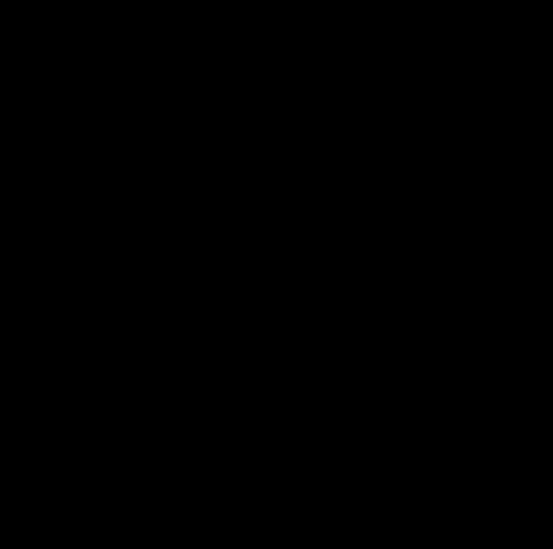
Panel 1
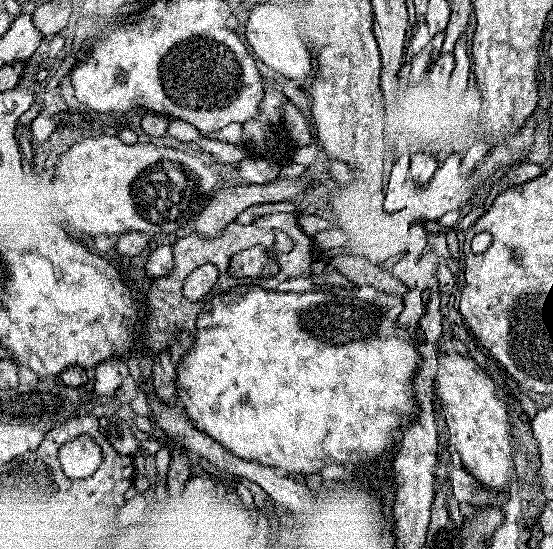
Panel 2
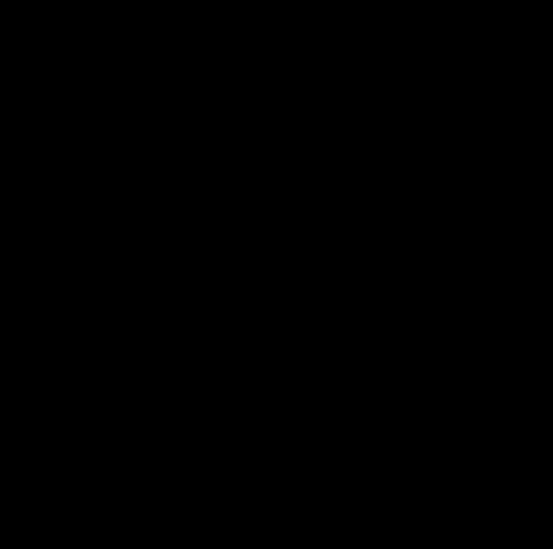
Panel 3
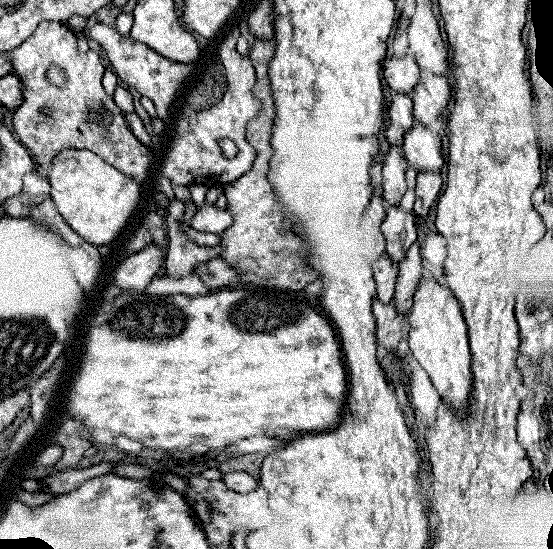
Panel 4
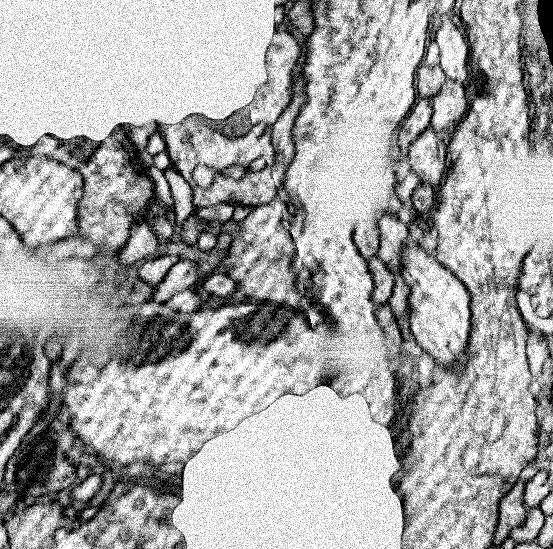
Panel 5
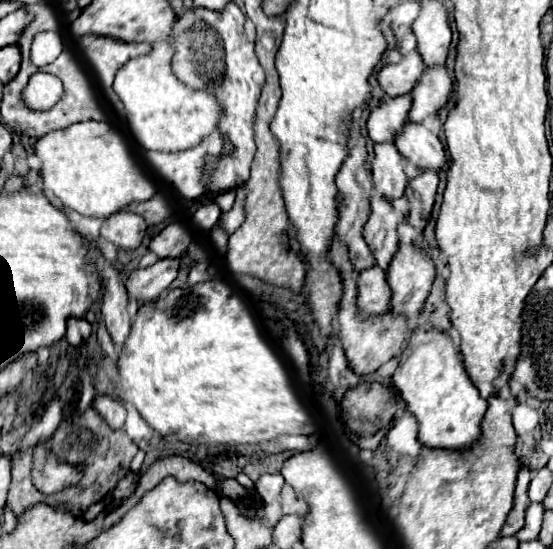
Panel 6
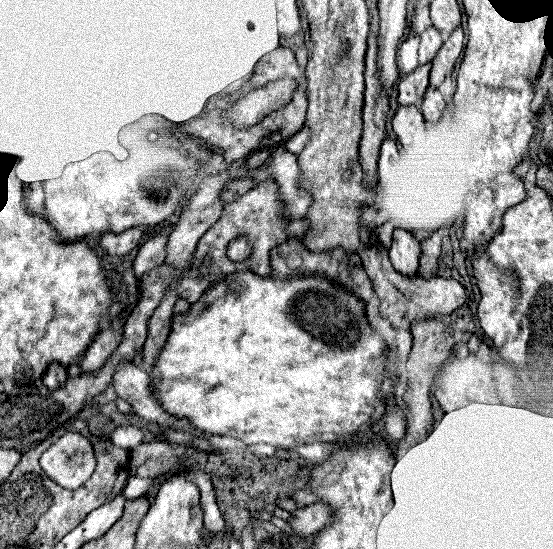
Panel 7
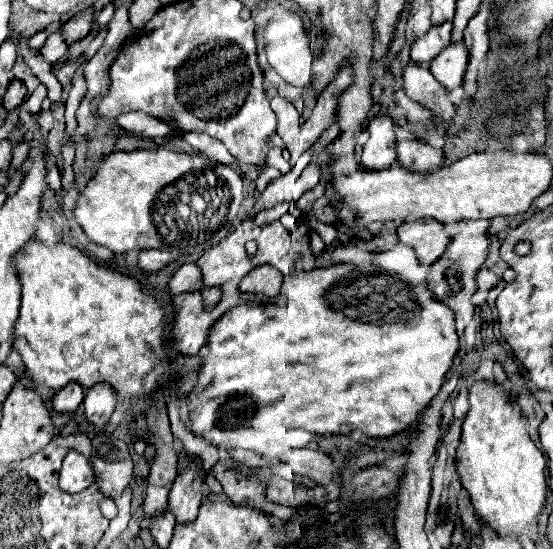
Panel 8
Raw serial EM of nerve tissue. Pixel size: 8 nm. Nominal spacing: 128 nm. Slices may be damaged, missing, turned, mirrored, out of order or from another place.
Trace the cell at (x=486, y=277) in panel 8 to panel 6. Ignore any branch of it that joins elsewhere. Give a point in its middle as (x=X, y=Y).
(x=372, y=344)

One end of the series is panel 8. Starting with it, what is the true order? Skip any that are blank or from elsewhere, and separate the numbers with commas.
8, 2, 7, 6, 4, 5

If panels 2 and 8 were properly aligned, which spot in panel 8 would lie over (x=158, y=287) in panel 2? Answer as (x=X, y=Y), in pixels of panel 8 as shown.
(x=162, y=303)

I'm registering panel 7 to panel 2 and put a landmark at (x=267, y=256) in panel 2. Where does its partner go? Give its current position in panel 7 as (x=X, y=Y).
(x=266, y=235)

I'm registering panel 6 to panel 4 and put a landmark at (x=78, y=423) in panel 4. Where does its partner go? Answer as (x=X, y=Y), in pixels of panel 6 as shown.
(x=124, y=429)

